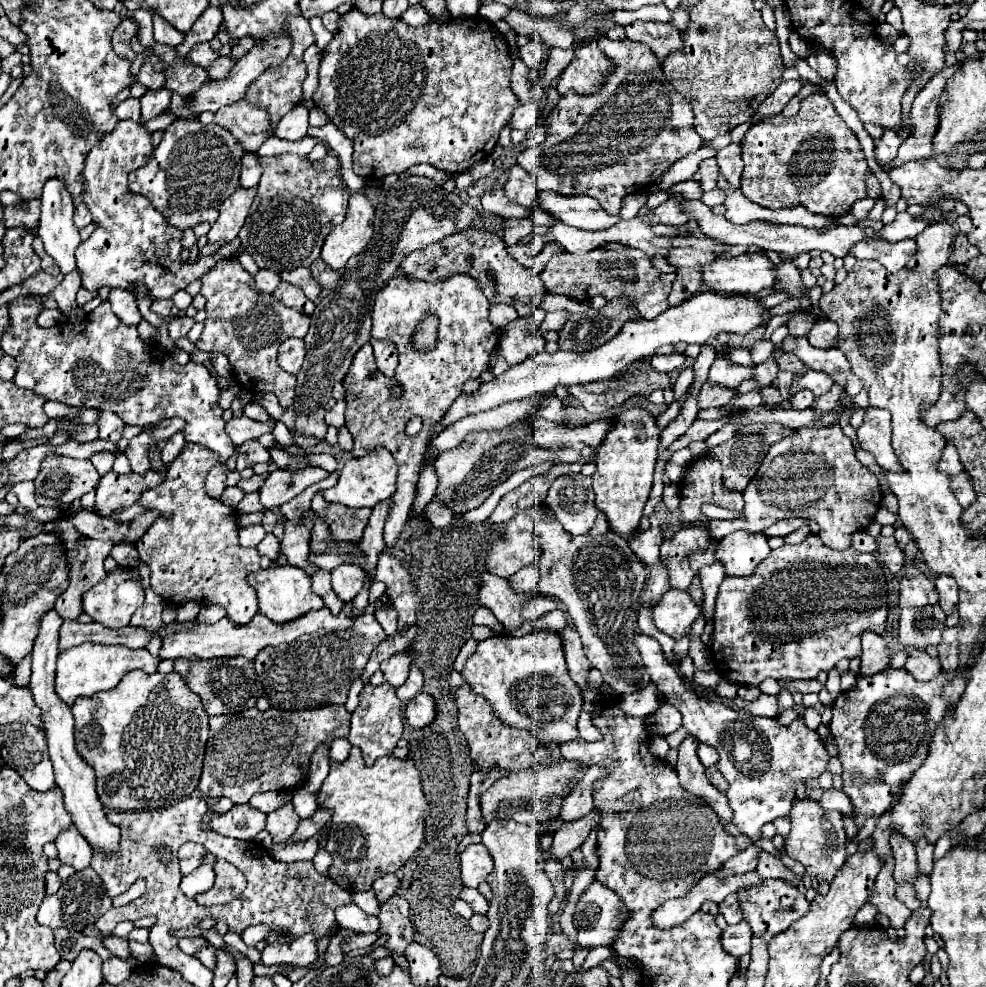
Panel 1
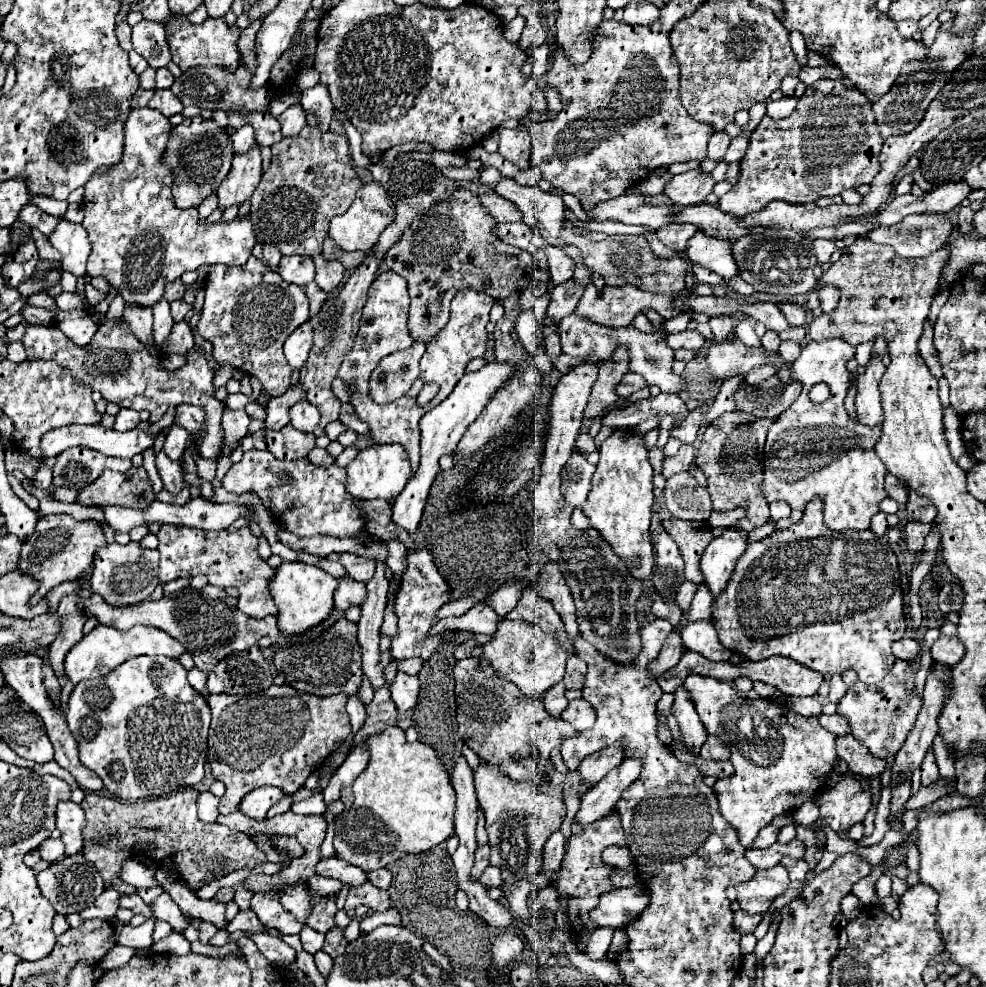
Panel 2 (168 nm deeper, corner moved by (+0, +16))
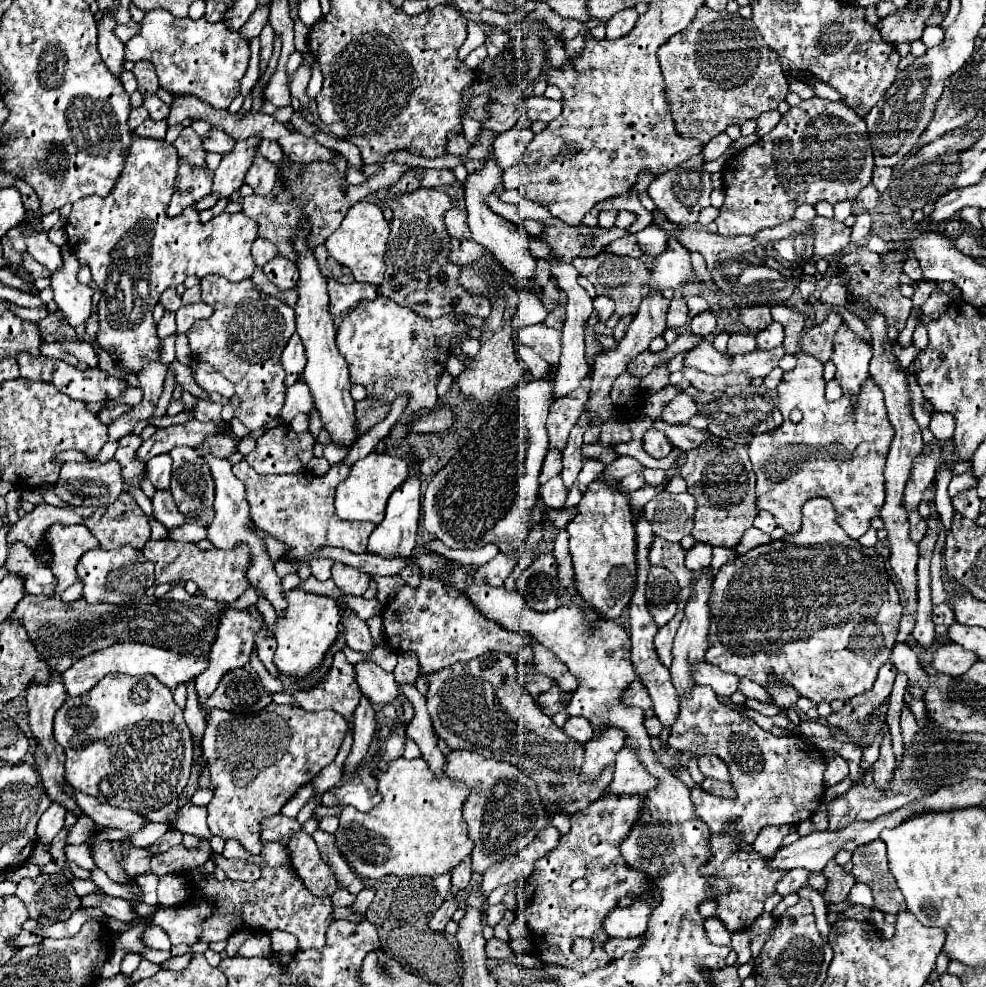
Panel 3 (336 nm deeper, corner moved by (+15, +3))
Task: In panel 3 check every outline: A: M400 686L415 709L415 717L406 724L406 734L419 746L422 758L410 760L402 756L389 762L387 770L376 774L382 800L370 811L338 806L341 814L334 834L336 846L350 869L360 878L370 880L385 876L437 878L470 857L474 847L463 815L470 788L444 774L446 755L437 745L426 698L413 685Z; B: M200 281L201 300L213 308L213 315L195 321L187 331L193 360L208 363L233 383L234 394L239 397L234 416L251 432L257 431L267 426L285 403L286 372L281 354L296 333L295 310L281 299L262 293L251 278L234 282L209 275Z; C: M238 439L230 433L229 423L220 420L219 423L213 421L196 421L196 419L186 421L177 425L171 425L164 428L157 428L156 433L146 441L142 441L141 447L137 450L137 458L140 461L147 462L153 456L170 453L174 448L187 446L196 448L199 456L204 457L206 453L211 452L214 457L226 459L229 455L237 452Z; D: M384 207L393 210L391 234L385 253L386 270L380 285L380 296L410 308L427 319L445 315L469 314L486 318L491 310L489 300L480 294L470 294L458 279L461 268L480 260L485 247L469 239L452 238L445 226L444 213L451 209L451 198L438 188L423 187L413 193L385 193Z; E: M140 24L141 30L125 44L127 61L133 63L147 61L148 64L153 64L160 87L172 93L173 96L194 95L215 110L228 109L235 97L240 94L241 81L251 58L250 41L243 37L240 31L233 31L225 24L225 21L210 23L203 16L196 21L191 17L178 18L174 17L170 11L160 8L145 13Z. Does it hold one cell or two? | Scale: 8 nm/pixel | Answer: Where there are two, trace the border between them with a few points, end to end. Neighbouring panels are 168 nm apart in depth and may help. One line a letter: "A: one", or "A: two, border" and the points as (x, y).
A: two, border (422, 757), (434, 772), (443, 774)
B: one
C: two, border (229, 433), (209, 436), (196, 448)
D: two, border (451, 237), (448, 243), (447, 257), (461, 267)
E: one

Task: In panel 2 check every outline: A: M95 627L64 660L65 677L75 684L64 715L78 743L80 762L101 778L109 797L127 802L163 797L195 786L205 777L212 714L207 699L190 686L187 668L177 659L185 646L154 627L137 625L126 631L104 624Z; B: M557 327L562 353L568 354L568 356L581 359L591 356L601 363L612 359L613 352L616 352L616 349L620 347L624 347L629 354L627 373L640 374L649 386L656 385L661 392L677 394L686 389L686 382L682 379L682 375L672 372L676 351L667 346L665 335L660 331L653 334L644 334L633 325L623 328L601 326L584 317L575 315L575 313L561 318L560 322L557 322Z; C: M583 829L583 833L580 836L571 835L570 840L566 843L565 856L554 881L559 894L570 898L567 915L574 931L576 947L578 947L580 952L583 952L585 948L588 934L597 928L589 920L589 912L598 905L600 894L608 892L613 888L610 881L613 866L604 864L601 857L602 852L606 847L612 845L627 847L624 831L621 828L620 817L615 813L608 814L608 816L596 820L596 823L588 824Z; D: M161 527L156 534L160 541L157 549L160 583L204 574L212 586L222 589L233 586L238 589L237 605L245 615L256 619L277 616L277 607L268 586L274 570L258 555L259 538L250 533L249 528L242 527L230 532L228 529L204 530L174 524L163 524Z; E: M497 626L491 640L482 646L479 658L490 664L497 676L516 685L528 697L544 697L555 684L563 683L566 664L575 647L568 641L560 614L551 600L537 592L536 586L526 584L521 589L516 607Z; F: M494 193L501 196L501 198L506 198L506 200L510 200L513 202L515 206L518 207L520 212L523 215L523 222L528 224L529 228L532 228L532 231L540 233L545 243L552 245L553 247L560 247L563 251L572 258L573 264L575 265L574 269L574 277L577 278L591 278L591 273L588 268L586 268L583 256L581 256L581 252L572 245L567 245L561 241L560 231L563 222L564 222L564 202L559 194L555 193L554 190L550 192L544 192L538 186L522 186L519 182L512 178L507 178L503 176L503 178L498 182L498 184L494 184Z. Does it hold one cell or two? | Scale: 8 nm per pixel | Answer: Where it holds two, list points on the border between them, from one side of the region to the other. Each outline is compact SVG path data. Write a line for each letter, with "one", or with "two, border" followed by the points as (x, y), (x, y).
A: two, border (176, 659), (163, 654), (135, 655), (102, 676), (82, 679), (75, 684)
B: one
C: one
D: one
E: two, border (504, 617), (524, 619), (545, 630), (553, 630), (556, 640), (569, 654)
F: one

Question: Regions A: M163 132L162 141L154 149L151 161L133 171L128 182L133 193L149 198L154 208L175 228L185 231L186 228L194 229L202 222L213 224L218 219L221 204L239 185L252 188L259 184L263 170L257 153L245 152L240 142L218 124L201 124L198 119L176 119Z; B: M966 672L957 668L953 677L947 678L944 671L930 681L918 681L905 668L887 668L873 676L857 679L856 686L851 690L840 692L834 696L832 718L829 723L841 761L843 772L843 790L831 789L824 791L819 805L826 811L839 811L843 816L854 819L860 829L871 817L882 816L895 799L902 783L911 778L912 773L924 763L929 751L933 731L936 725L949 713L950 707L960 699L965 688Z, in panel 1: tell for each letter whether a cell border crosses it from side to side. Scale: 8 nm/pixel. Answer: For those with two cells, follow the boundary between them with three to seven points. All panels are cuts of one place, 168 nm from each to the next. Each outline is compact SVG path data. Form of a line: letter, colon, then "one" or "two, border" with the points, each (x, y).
A: two, border (245, 152), (240, 158), (239, 184)
B: two, border (842, 790), (852, 804), (854, 818)

